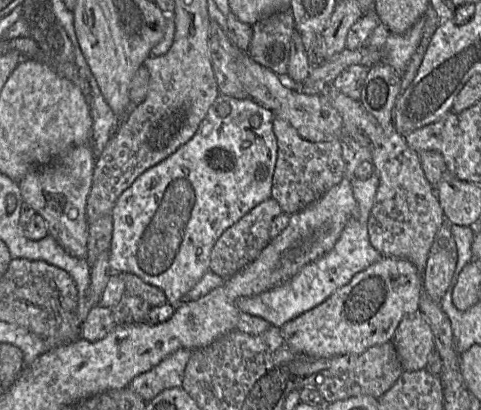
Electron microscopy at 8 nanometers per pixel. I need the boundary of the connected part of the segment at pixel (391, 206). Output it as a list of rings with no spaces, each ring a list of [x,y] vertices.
[[[328,86],[323,94],[342,117],[344,133],[351,136],[362,146],[367,147],[372,155],[371,162],[379,177],[379,186],[374,205],[368,220],[368,234],[371,245],[383,256],[405,259],[411,262],[423,275],[427,258],[435,235],[444,222],[444,213],[439,203],[435,188],[428,182],[421,166],[420,154],[411,149],[400,133],[386,135],[374,116],[368,113],[359,101],[356,101],[333,86]]]

